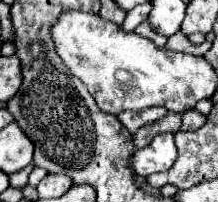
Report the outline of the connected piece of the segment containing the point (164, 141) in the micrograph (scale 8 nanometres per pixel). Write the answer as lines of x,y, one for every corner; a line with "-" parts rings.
159,134
147,148
137,150
131,156
129,166
137,176
149,176
155,172
167,172
175,164
175,158
177,148
173,144
173,134

